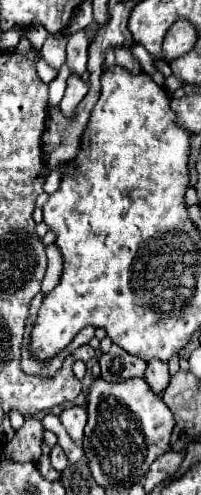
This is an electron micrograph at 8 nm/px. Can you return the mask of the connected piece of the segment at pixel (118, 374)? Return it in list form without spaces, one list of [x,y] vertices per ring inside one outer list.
[[[112,344],[110,352],[102,354],[98,362],[102,368],[102,378],[108,382],[122,382],[134,376],[144,376],[146,370],[146,360],[128,354],[116,344]]]

